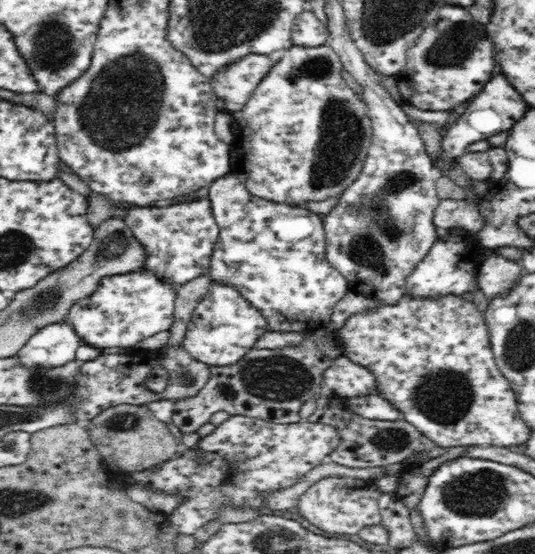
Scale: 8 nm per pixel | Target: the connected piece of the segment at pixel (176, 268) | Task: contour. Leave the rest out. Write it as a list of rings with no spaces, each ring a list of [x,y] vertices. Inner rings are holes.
[[[208,197],[179,204],[166,203],[166,207],[130,208],[122,215],[122,220],[146,252],[140,270],[150,271],[160,280],[174,284],[174,287],[180,287],[201,275],[208,275],[220,233]]]

